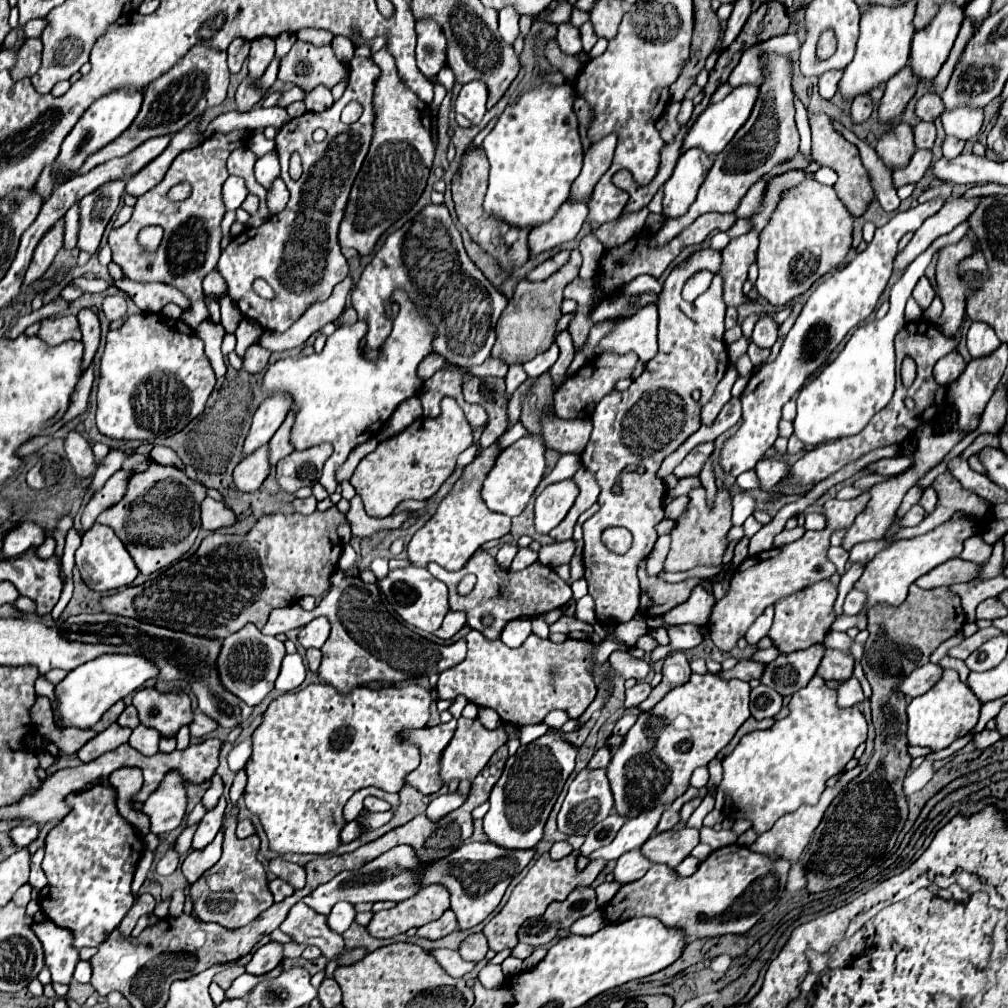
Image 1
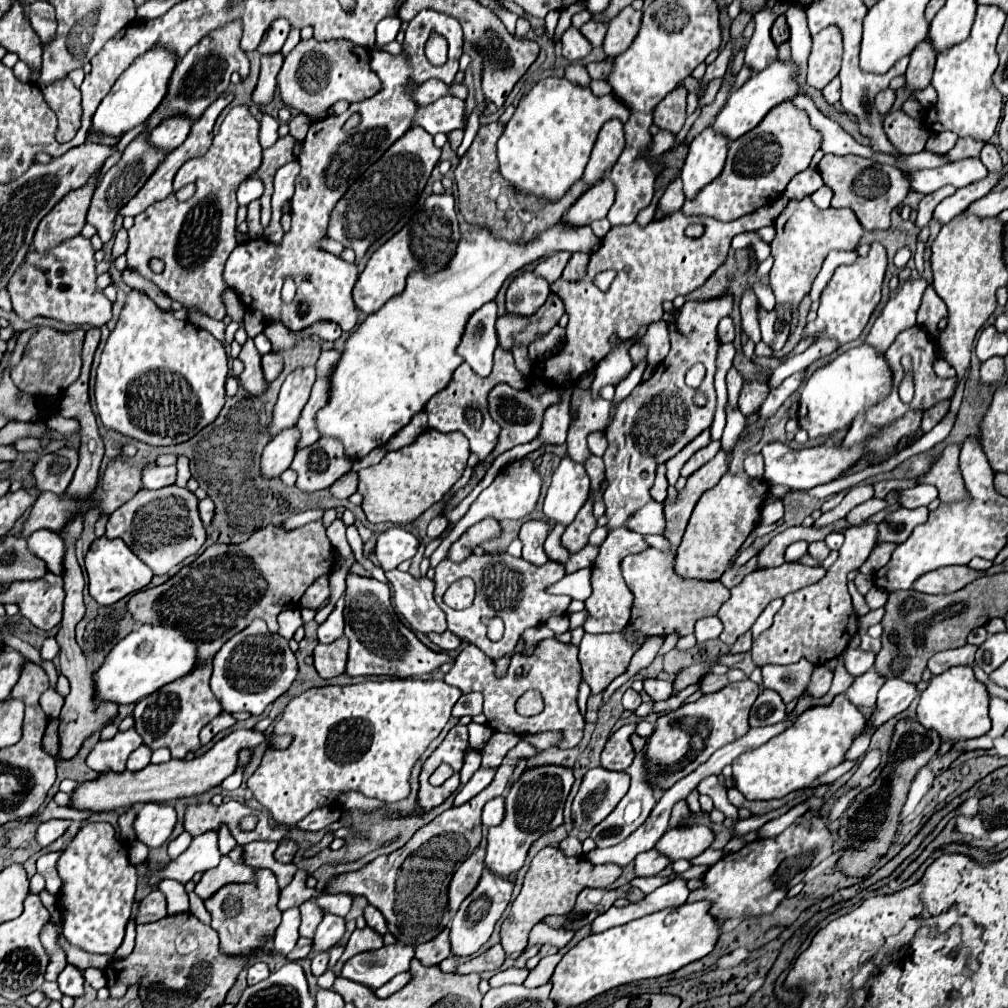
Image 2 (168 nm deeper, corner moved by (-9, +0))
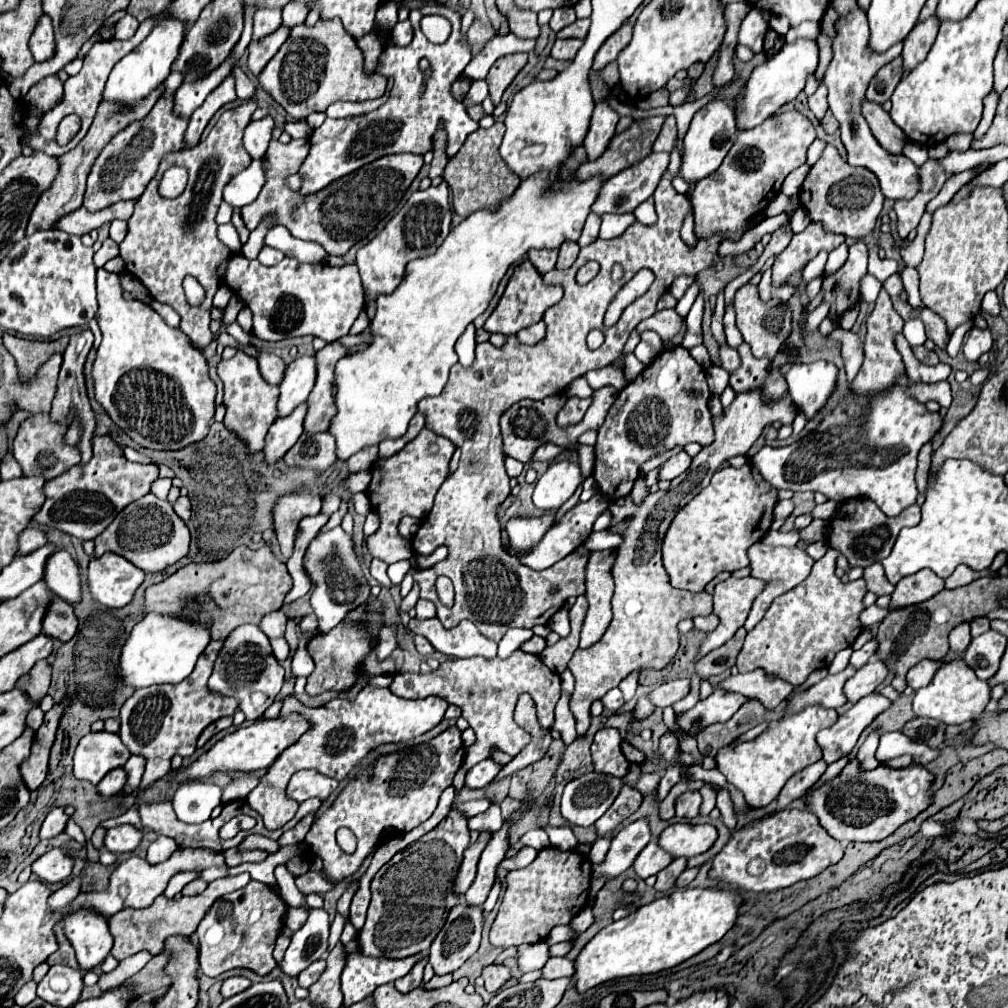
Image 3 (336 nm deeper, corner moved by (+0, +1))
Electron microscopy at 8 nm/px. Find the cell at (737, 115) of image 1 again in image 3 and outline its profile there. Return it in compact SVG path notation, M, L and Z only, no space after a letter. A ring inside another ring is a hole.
M797 39L793 43L785 43L779 53L775 53L763 65L753 69L751 79L747 81L747 87L739 101L737 127L753 129L755 125L759 125L767 117L771 117L781 105L793 101L803 91L809 75L815 73L817 63L819 63L819 47L813 39Z

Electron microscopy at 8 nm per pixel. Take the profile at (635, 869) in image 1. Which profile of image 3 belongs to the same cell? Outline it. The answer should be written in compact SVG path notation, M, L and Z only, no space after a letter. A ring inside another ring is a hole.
M653 839L653 841L639 853L633 869L635 869L635 873L637 873L641 879L647 879L647 877L651 877L651 875L657 875L657 873L659 873L661 869L665 869L671 861L673 861L673 857L671 857L667 851L663 851L663 849L657 845L657 841Z

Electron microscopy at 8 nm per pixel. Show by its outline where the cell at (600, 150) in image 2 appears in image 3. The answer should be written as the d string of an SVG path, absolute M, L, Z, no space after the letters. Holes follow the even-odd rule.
M601 101L595 105L593 117L591 117L591 127L589 127L587 137L583 141L589 161L599 159L603 155L611 137L615 135L617 121L619 121L619 115L607 101Z

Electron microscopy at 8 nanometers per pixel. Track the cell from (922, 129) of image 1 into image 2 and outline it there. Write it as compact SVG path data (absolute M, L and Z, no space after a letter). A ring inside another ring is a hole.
M959 138L954 150L950 150L947 154L942 155L950 162L966 158L966 156L978 156L980 150L984 148L982 140L974 140L974 138Z

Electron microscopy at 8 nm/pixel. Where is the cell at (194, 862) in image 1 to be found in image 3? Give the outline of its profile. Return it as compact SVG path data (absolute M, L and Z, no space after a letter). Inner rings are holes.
M241 873L235 877L225 877L225 879L217 879L213 883L209 883L209 887L197 895L197 897L181 897L181 899L165 899L163 895L159 895L151 907L147 909L123 909L117 915L109 917L109 931L113 935L114 943L111 949L111 955L117 961L123 961L125 957L131 957L139 951L149 951L151 955L159 955L165 939L171 935L183 935L183 937L191 937L197 929L197 925L201 923L201 919L205 917L205 913L211 909L213 901L217 901L219 897L237 891L239 887L245 887L249 883L249 873Z

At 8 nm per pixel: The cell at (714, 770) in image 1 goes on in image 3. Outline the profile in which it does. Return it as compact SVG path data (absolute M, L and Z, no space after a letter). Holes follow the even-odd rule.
M685 791L681 797L675 799L675 815L691 820L699 815L701 809L701 795L697 791Z

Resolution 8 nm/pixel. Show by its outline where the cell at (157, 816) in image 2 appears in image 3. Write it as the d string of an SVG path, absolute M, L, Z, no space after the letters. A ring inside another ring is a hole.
M119 825L113 829L107 829L103 847L111 853L131 853L143 837L143 831L137 831L133 825Z

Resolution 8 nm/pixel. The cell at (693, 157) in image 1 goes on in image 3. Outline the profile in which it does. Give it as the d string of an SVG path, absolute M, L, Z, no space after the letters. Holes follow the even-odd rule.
M715 99L707 103L705 107L701 107L695 113L689 125L689 131L685 135L685 141L683 141L685 155L681 163L681 177L687 183L693 183L713 173L721 165L723 157L729 153L731 145L735 143L735 137L737 137L737 125L735 125L735 101L733 99Z

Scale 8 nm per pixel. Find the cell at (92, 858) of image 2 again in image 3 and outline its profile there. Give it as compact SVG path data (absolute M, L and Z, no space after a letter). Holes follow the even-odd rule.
M77 911L63 919L63 927L81 971L93 971L105 961L113 947L113 935L109 933L105 917L95 911Z

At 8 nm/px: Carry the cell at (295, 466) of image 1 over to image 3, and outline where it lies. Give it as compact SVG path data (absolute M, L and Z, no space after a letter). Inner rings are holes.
M303 433L285 453L287 465L311 467L315 471L325 471L335 463L335 459L335 441L329 433Z

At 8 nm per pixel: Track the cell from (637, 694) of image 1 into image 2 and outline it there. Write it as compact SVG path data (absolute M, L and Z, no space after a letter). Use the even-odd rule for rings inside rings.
M628 688L628 690L626 690L626 694L624 694L624 698L622 698L622 704L624 704L624 708L626 708L626 710L634 712L634 710L642 704L642 696L640 696L640 692L636 692L636 690Z

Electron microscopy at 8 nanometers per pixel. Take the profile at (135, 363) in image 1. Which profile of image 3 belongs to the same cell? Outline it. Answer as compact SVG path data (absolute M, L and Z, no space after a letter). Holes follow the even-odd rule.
M97 269L96 289L99 309L95 319L103 333L103 341L97 349L97 357L93 363L97 401L109 413L113 423L141 447L151 447L159 451L179 451L205 439L215 413L217 387L209 379L209 367L203 353L193 349L189 337L185 337L181 329L169 327L149 305L141 301L127 301L123 297L118 273Z

